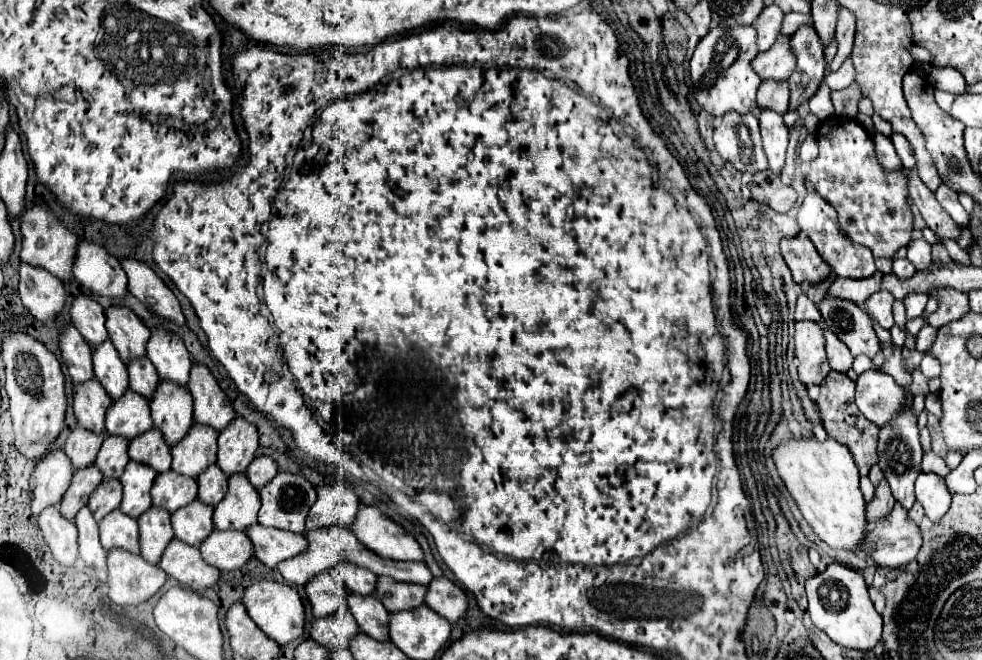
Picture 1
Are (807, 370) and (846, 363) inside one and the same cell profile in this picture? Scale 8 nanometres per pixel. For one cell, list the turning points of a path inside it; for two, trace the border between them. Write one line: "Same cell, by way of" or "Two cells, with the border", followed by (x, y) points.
Two cells, with the border (821, 324), (821, 328), (823, 329), (823, 336), (825, 339), (825, 352), (827, 353), (827, 360), (830, 364), (831, 370)

